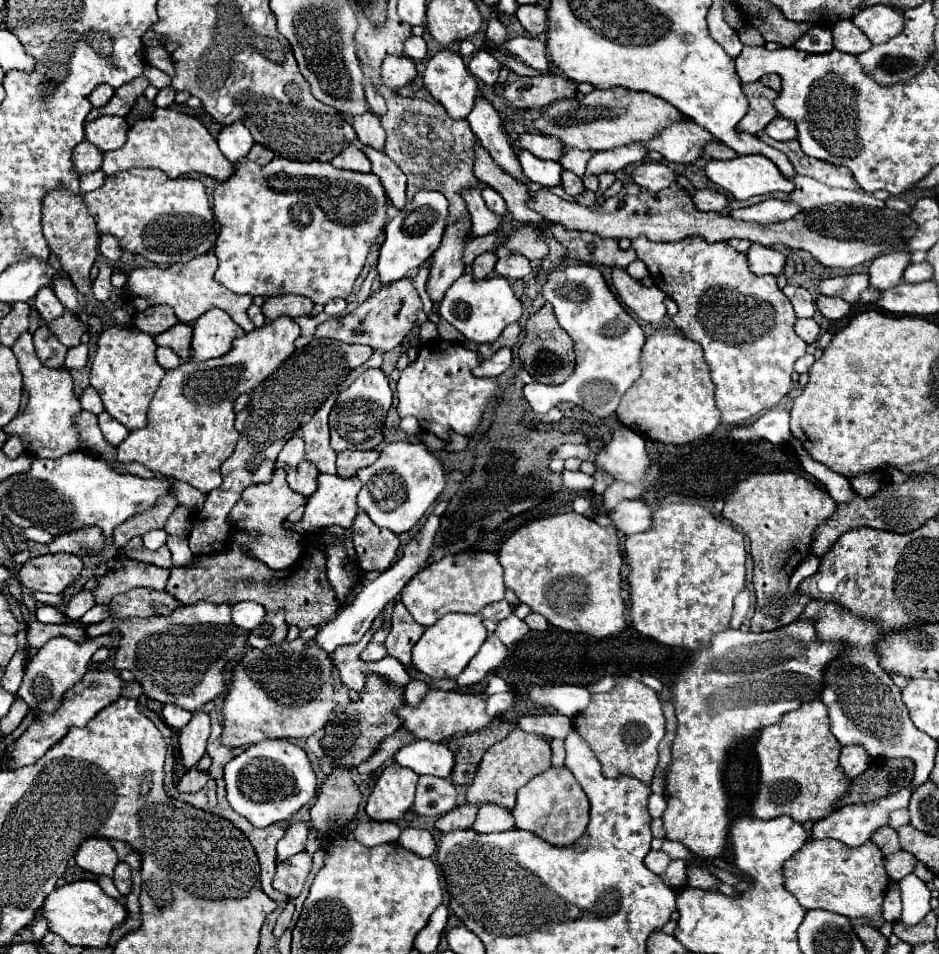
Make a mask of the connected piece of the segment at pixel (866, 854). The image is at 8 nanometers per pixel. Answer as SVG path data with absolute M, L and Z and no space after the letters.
M812 840L784 864L784 886L790 894L796 896L796 900L802 904L804 910L826 908L830 912L838 912L848 918L870 918L872 926L880 928L884 924L884 920L880 916L880 912L882 912L880 906L882 906L884 894L886 894L888 882L890 882L882 860L884 860L884 854L880 852L880 848L874 842L866 842L862 848L850 848L836 840Z

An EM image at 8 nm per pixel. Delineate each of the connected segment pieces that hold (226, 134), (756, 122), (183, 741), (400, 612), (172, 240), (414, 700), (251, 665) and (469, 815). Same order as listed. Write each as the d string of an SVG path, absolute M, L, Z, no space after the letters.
M234 122L222 128L222 132L218 134L218 146L222 154L230 158L230 162L238 162L240 158L246 158L252 144L254 144L254 138L242 122Z
M760 82L744 84L744 92L746 92L746 98L750 100L750 110L738 122L738 130L748 132L748 134L758 134L778 116L776 108L774 108L774 100L776 100L778 92L766 88Z
M202 710L192 714L192 720L180 730L180 752L186 768L198 764L206 754L206 742L210 736L210 716Z
M396 602L396 610L394 610L394 616L392 616L392 628L390 628L390 634L386 638L388 654L392 658L396 658L400 664L416 670L414 664L412 664L412 648L420 640L424 630L426 628L420 626L410 616L406 606L402 602Z
M132 168L108 176L98 190L84 194L84 202L90 208L90 214L96 218L100 232L114 234L120 240L122 250L142 254L154 264L186 264L192 258L210 252L210 248L216 242L216 220L208 202L206 188L200 180L194 178L170 180L164 172L152 168Z
M410 680L408 686L406 686L406 694L404 694L406 704L412 706L412 708L416 708L422 702L422 698L426 696L428 690L430 688L428 688L428 684L424 680Z
M314 640L306 644L302 656L288 658L278 646L246 652L232 672L232 684L224 700L222 744L240 748L270 738L308 738L324 728L336 706L332 668L330 656Z
M460 804L454 810L450 810L448 814L444 814L442 818L436 820L436 828L440 832L450 832L450 830L466 830L472 828L474 820L476 820L476 812L478 812L478 804Z

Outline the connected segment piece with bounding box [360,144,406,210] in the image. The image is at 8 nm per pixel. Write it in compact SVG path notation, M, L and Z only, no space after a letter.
M360 144L360 150L368 156L368 160L372 162L372 172L380 178L388 200L400 210L406 204L406 176L402 176L402 170L390 160L388 154L372 148L372 146L364 146Z

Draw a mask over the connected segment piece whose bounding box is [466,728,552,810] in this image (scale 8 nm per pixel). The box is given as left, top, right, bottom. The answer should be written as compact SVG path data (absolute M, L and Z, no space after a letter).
M516 728L514 732L510 732L510 736L506 736L504 740L496 742L484 756L482 762L478 766L476 778L468 788L466 800L468 802L478 802L478 804L486 804L486 802L494 802L494 804L502 804L504 808L512 810L516 804L516 792L520 786L524 786L528 780L532 780L534 776L538 776L540 772L548 770L550 764L550 742L542 736L534 736L534 734L526 734L524 730Z

